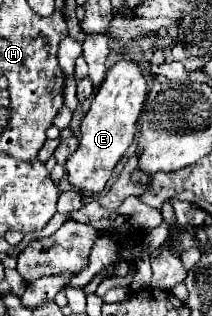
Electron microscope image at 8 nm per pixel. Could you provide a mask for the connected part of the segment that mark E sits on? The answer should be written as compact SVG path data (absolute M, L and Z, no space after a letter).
M115 62L97 90L87 116L81 122L79 148L69 156L65 170L69 182L83 192L103 192L115 164L131 146L137 132L137 118L147 96L147 80L137 62Z

